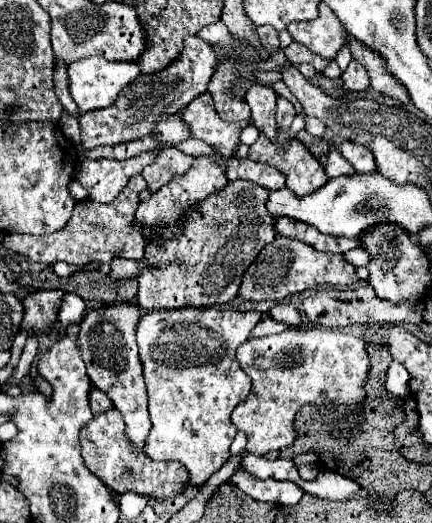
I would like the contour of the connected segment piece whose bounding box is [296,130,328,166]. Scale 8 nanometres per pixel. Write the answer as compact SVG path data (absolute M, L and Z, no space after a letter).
M300 130L300 132L296 134L296 140L300 140L302 144L306 144L306 148L310 150L310 154L312 154L322 166L326 166L326 162L328 162L328 142L326 142L324 138L314 138L314 136L310 136L308 132Z

